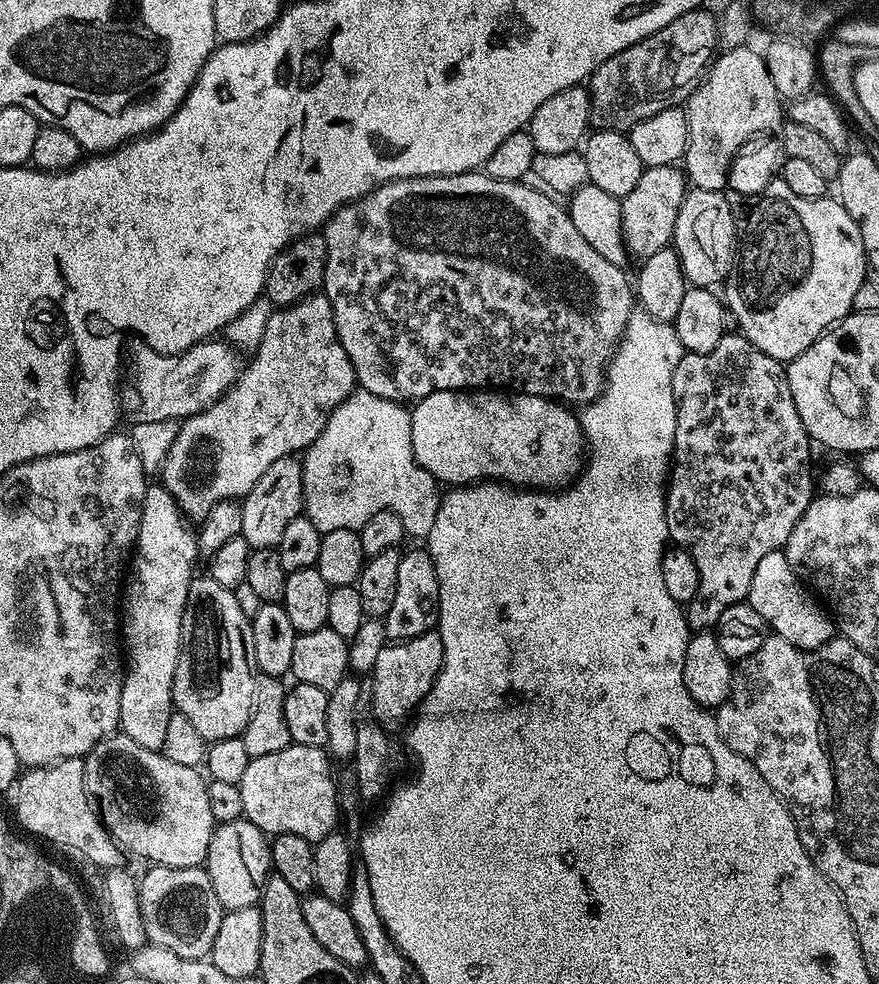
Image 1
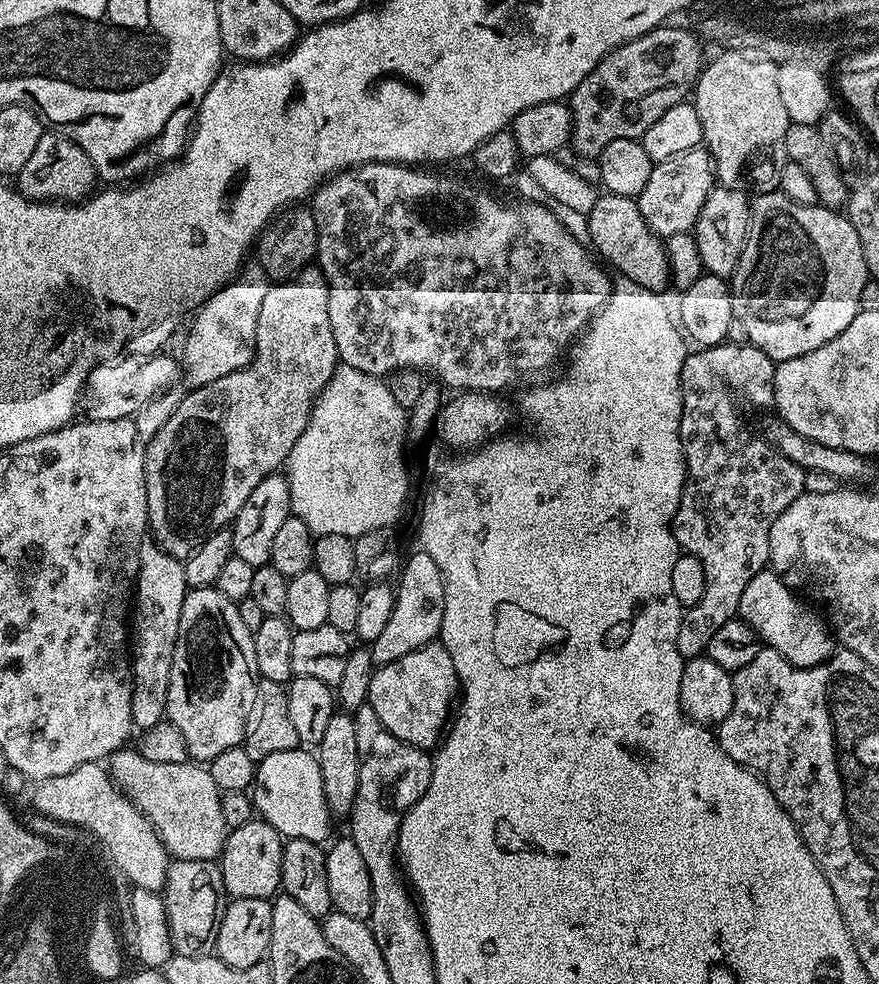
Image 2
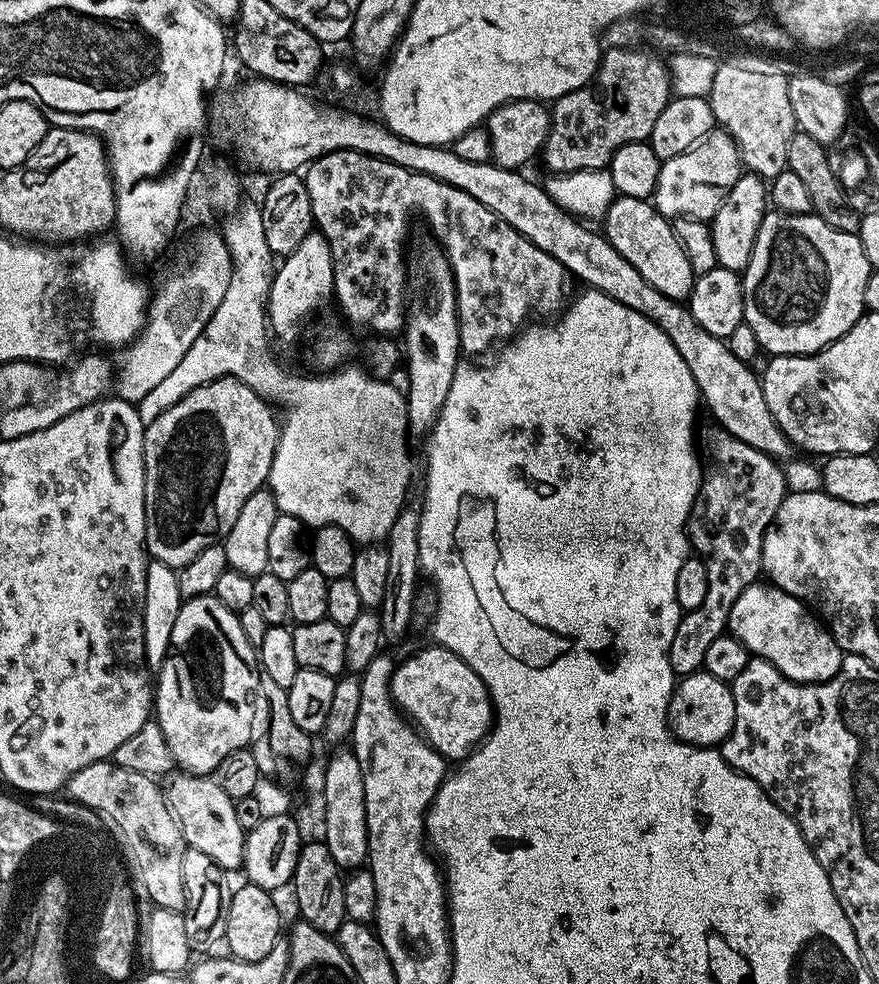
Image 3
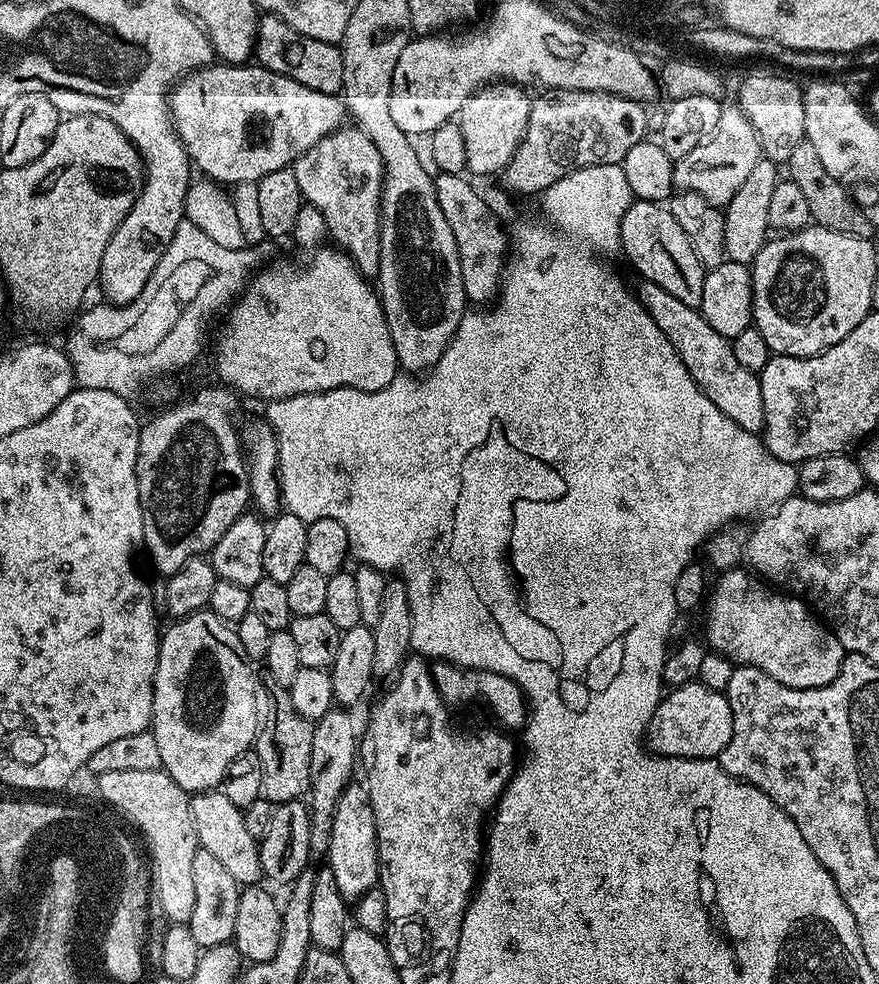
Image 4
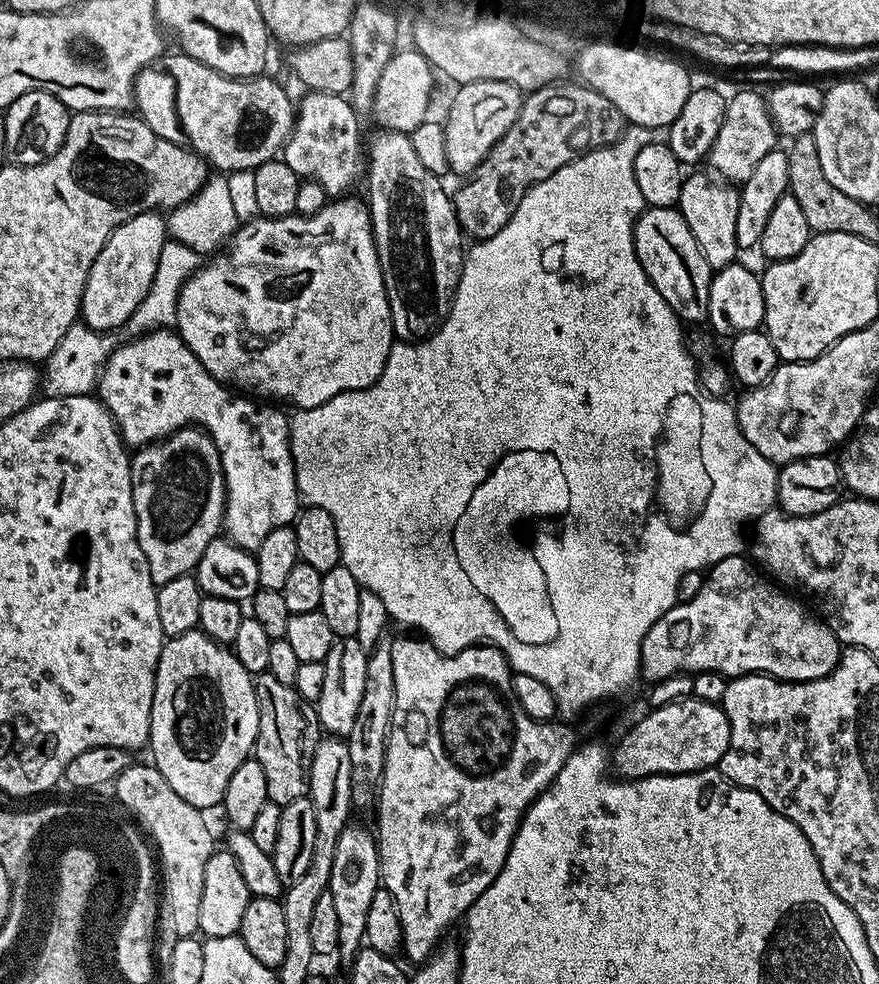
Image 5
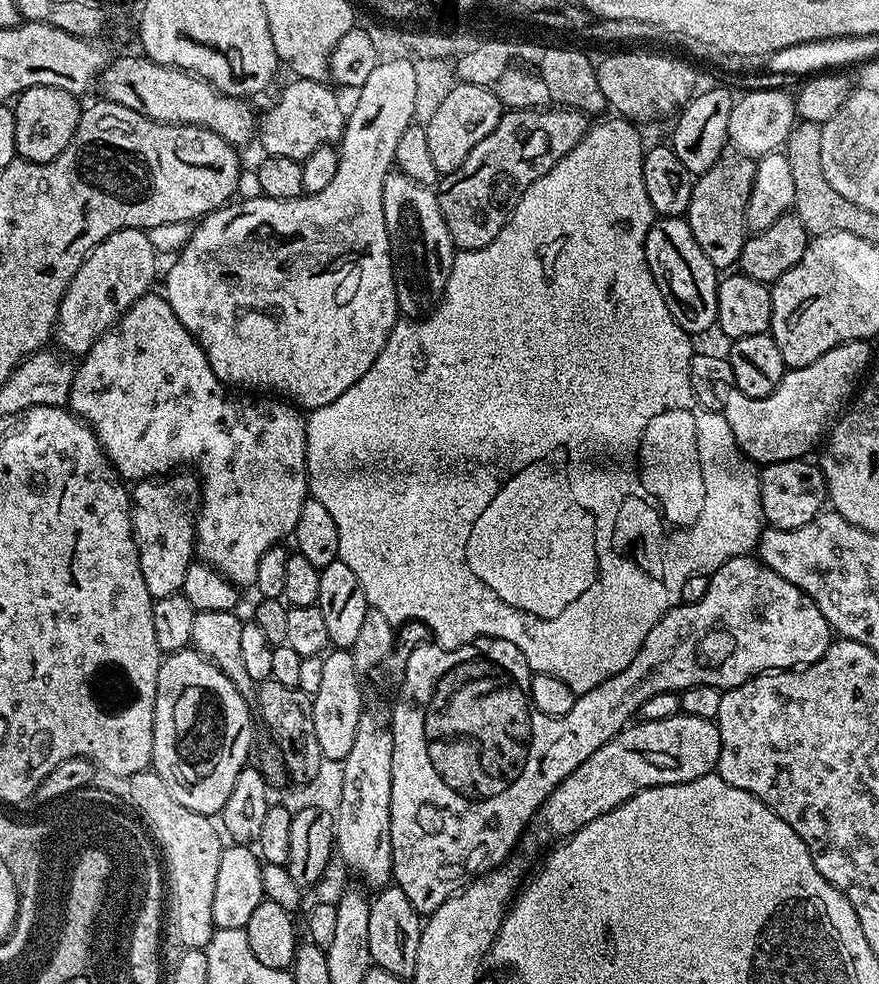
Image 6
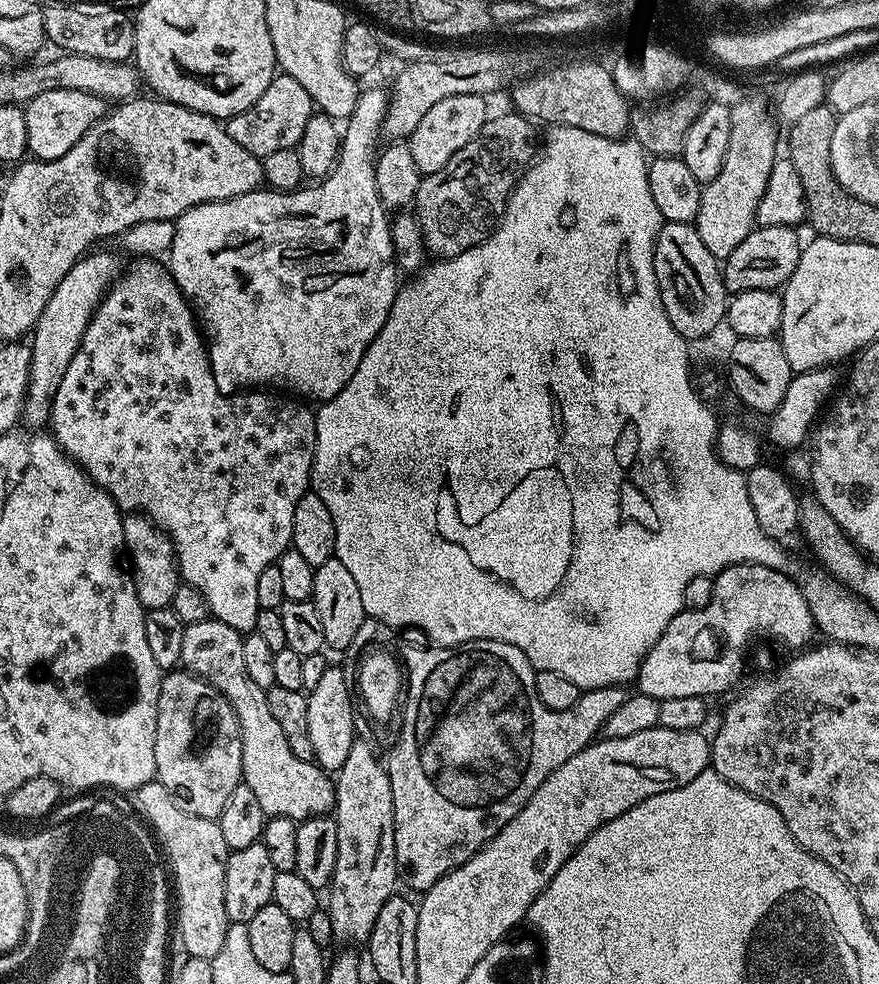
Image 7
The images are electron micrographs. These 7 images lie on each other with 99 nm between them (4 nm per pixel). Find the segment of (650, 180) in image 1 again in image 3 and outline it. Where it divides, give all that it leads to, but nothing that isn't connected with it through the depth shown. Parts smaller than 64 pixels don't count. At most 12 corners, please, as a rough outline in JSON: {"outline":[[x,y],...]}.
{"outline":[[715,128],[661,163],[650,199],[666,217],[708,222],[741,175]]}

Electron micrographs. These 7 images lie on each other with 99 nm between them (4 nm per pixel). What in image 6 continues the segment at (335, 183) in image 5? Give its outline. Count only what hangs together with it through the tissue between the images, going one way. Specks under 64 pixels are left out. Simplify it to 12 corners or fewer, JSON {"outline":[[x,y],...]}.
{"outline":[[289,79],[258,120],[269,156],[304,161],[344,135],[327,83]]}

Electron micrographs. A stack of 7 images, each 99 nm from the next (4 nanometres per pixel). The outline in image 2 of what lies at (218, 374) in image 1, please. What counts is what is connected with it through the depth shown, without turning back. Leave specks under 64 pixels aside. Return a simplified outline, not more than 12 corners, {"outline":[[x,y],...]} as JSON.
{"outline":[[165,354],[97,364],[87,419],[135,417],[181,379]]}

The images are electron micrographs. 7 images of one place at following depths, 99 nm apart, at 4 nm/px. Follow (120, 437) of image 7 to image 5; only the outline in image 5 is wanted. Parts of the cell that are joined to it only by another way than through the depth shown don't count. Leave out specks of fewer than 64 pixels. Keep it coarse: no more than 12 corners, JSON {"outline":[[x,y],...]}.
{"outline":[[175,331],[128,338],[95,395],[125,445],[204,429],[223,535],[255,553],[302,511],[289,417]]}

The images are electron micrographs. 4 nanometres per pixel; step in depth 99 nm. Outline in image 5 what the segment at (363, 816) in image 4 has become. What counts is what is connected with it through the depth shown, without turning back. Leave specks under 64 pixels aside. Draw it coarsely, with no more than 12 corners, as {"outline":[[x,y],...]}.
{"outline":[[371,827],[338,838],[328,893],[339,959],[365,947],[370,901],[382,887]]}

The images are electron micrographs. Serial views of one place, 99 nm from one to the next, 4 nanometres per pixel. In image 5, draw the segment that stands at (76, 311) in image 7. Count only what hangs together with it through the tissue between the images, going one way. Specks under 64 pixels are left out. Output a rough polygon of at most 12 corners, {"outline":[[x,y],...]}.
{"outline":[[138,214],[90,266],[79,319],[112,334],[154,282],[168,225]]}

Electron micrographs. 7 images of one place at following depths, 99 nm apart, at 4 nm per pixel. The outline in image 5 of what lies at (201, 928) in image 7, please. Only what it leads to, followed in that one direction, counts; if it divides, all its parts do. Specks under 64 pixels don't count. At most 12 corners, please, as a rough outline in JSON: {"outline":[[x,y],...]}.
{"outline":[[148,762],[115,799],[158,853],[160,920],[196,936],[214,851],[207,815]]}

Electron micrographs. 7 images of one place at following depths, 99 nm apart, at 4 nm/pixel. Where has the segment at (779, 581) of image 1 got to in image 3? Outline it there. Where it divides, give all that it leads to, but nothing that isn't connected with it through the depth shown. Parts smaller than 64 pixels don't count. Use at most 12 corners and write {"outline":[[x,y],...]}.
{"outline":[[771,582],[730,606],[726,632],[799,684],[846,655],[804,601]]}

